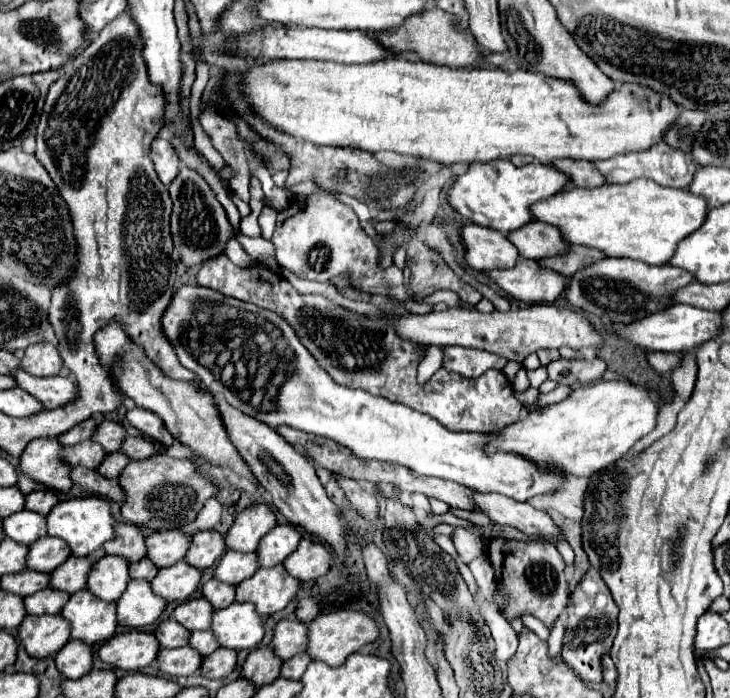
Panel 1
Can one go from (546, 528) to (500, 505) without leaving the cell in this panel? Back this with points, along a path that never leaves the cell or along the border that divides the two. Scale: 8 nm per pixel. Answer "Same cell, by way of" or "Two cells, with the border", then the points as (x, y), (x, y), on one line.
Same cell, by way of (544, 527)

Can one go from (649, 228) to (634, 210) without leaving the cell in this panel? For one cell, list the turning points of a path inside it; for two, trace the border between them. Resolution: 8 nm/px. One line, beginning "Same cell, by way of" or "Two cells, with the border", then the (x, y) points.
Same cell, by way of (643, 219)

